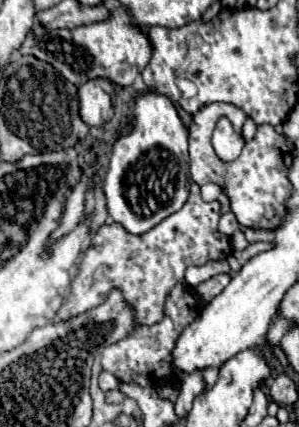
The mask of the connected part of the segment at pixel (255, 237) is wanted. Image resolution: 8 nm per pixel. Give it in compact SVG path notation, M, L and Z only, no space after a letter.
M245 229L245 237L249 243L255 243L255 241L271 241L273 239L273 233L267 231L267 229Z

